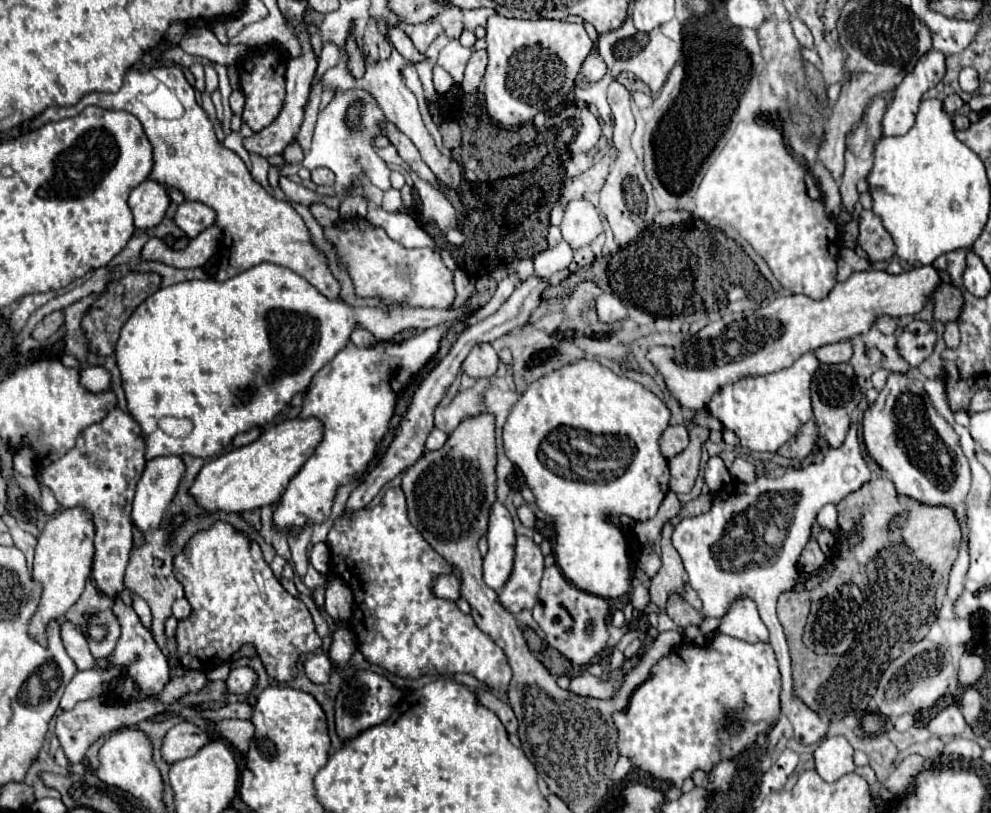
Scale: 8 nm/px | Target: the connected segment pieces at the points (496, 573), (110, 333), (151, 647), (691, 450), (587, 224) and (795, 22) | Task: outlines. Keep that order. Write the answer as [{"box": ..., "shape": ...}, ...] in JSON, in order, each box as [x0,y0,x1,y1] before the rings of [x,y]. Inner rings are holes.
[{"box":[483,505,515,591],"shape":[[[493,505],[493,517],[489,521],[489,553],[483,559],[485,583],[499,591],[513,573],[515,559],[515,529],[511,513],[505,505]]]},{"box":[83,273,161,355],"shape":[[[139,273],[139,275],[127,275],[121,283],[109,285],[105,289],[105,293],[97,299],[97,303],[93,303],[93,307],[89,309],[89,313],[83,319],[83,329],[91,339],[93,351],[97,351],[99,355],[111,355],[113,353],[115,343],[119,339],[119,331],[123,329],[125,321],[129,319],[133,309],[141,301],[145,301],[145,297],[153,295],[159,289],[159,281],[161,281],[161,277],[155,273]]]},{"box":[109,599,171,697],"shape":[[[115,599],[115,607],[113,607],[113,613],[121,625],[121,637],[117,641],[117,647],[115,651],[111,653],[109,657],[109,667],[121,667],[123,669],[123,675],[127,675],[135,685],[137,689],[145,695],[145,697],[153,697],[155,693],[159,693],[171,679],[171,669],[169,669],[169,663],[167,663],[167,657],[161,653],[161,649],[157,647],[155,639],[153,639],[153,633],[151,629],[147,629],[139,615],[135,613],[133,607],[125,605],[121,599]]]},{"box":[669,427,709,493],"shape":[[[695,427],[689,435],[689,447],[679,453],[677,457],[669,459],[671,469],[671,483],[669,489],[673,493],[689,493],[695,485],[695,479],[699,475],[699,457],[701,457],[701,445],[709,437],[709,429]]]},{"box":[561,199,603,251],"shape":[[[577,199],[567,205],[565,217],[561,221],[561,233],[573,251],[589,245],[601,231],[603,227],[599,213],[589,201]]]},{"box":[791,17,815,49],"shape":[[[797,17],[791,19],[791,25],[793,25],[793,33],[795,33],[795,37],[799,39],[799,43],[801,43],[803,47],[807,47],[807,49],[815,49],[815,45],[813,45],[813,35],[811,35],[811,31],[807,29],[807,25],[805,25],[801,19],[797,19]]]}]

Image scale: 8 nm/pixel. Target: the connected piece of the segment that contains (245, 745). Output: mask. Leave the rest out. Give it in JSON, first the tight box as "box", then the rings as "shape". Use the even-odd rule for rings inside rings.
{"box":[219,719,253,755],"shape":[[[229,719],[219,723],[219,731],[227,741],[231,741],[243,755],[249,749],[249,741],[253,739],[253,723],[251,721],[239,721],[239,719]]]}

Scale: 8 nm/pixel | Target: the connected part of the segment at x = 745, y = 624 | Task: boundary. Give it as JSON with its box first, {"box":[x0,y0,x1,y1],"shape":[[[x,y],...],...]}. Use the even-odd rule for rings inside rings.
{"box":[719,599,767,643],"shape":[[[741,599],[737,601],[729,613],[721,617],[719,633],[737,637],[747,643],[757,643],[757,641],[767,641],[767,627],[761,621],[753,601]]]}

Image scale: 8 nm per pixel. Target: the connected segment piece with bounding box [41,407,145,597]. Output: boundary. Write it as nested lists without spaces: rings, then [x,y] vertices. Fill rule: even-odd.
[[[115,407],[105,415],[103,421],[93,423],[79,433],[75,449],[71,449],[57,461],[49,463],[49,467],[41,469],[41,483],[53,491],[53,495],[61,507],[69,509],[69,507],[81,505],[81,507],[89,509],[89,513],[93,513],[93,523],[97,529],[93,579],[95,579],[97,587],[109,597],[117,597],[117,593],[123,591],[123,575],[125,575],[125,567],[127,567],[129,553],[133,547],[131,503],[135,497],[135,485],[143,473],[143,465],[145,465],[145,437],[141,433],[141,427],[129,413],[125,413],[121,407]]]

